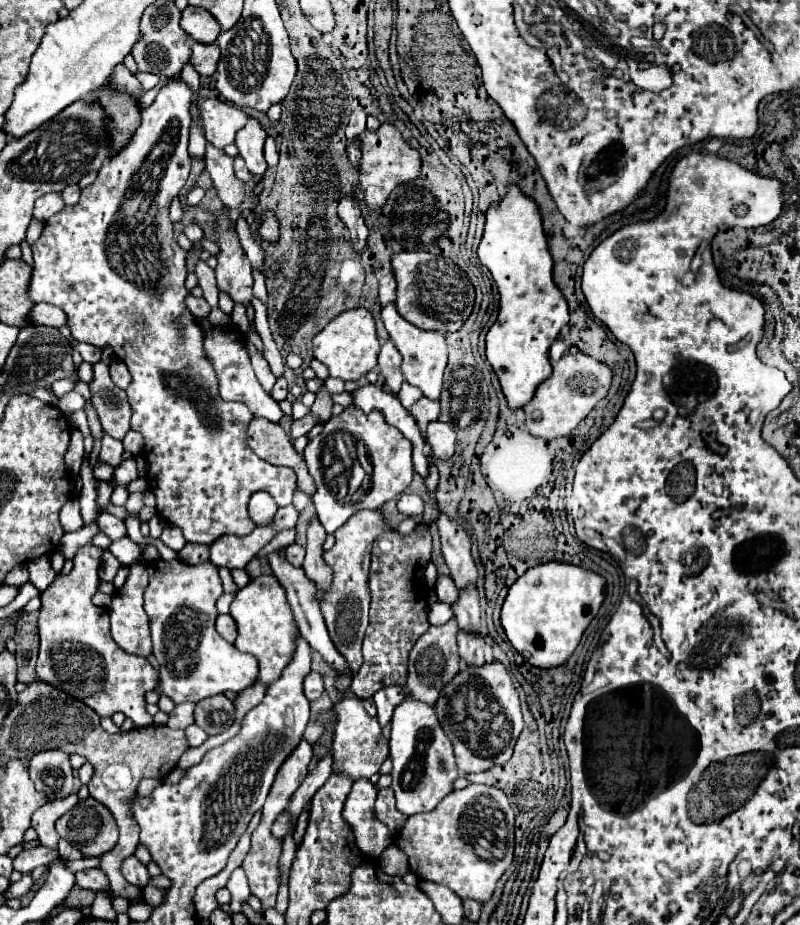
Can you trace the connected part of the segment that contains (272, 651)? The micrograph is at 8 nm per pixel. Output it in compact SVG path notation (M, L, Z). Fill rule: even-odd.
M272 574L258 576L236 594L234 602L230 604L230 616L238 624L236 648L242 652L250 652L252 656L258 658L258 664L260 664L258 682L272 684L274 680L278 680L282 670L292 660L296 638L300 634L286 600L286 590L280 586L280 582Z

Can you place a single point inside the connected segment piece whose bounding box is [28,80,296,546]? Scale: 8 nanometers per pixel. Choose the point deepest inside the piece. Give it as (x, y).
(111, 263)

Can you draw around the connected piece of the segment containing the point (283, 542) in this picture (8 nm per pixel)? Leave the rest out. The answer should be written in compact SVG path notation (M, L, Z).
M292 528L292 530L282 530L280 534L276 534L276 538L272 538L272 542L270 542L268 546L264 546L264 548L260 550L258 556L260 556L262 560L266 560L268 552L274 552L274 550L280 550L280 548L290 546L290 544L294 542L294 538L296 538L296 528Z

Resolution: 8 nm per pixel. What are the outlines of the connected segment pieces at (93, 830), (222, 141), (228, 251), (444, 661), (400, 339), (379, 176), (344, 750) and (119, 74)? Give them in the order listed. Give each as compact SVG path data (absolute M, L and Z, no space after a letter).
M94 798L78 802L56 822L56 832L86 856L102 856L118 842L118 826L108 808Z
M218 98L200 100L200 116L206 132L206 140L218 148L224 148L234 142L236 132L246 126L246 114Z
M222 214L216 226L216 236L220 254L216 266L216 282L222 292L226 292L234 302L248 306L254 298L252 294L252 268L240 246L238 234L230 228L230 220Z
M456 618L448 620L442 626L430 626L428 632L418 638L418 642L414 644L414 648L410 652L406 688L408 688L408 694L416 696L424 704L434 706L438 702L438 698L440 698L442 688L460 672L460 658L458 658L456 634L458 634Z
M390 302L386 306L382 306L382 320L384 326L390 334L390 340L394 342L394 346L398 348L398 352L402 354L402 372L408 384L418 386L426 398L432 400L440 400L440 392L442 392L442 382L444 382L444 368L448 364L448 348L444 342L444 334L442 332L434 332L434 330L422 330L416 328L414 324L410 324L408 320L404 320L398 310L396 304Z
M384 122L378 130L364 130L362 134L356 136L356 140L358 140L360 152L362 152L356 186L364 194L364 204L370 210L380 210L384 206L384 202L388 200L388 194L396 186L416 180L420 176L420 166L422 166L420 154L404 140L402 132L390 122Z
M346 696L342 700L338 700L330 712L322 712L322 722L324 722L324 728L328 728L332 724L332 716L336 712L336 726L334 726L334 766L332 770L334 772L342 772L342 774L348 774L352 780L364 776L364 778L372 778L382 762L388 758L388 740L384 738L382 734L382 728L380 724L376 722L374 716L370 716L366 710L364 710L364 702L356 696Z
M118 64L114 68L114 74L110 76L108 84L114 84L120 92L128 92L132 96L140 96L140 82L136 80L136 76L124 64Z

